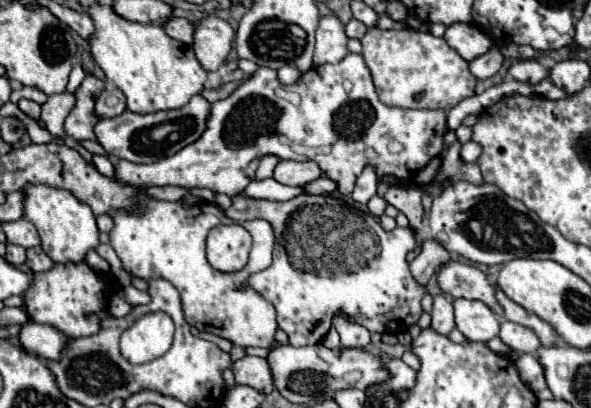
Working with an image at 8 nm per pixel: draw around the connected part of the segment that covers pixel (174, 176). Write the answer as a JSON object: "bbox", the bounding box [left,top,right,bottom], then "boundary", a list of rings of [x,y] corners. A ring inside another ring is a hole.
{"bbox":[115,55,447,197],"boundary":[[[347,55],[347,79],[343,75],[341,63],[337,65],[317,65],[307,71],[307,83],[299,79],[297,83],[285,87],[279,83],[275,69],[259,67],[249,79],[245,79],[227,99],[213,103],[211,117],[207,121],[207,129],[199,141],[187,145],[179,153],[165,157],[151,165],[131,163],[125,159],[117,159],[115,171],[117,181],[129,183],[133,187],[149,187],[149,185],[179,185],[179,187],[207,187],[215,193],[225,193],[235,197],[241,193],[249,181],[255,177],[257,163],[263,155],[275,153],[281,159],[293,161],[315,161],[323,175],[339,183],[339,191],[349,195],[357,177],[361,175],[365,165],[373,165],[377,175],[395,175],[403,181],[403,185],[427,185],[435,179],[441,159],[443,159],[443,135],[447,131],[447,115],[445,111],[415,111],[415,109],[397,109],[387,107],[379,101],[371,73],[361,55]]]}

